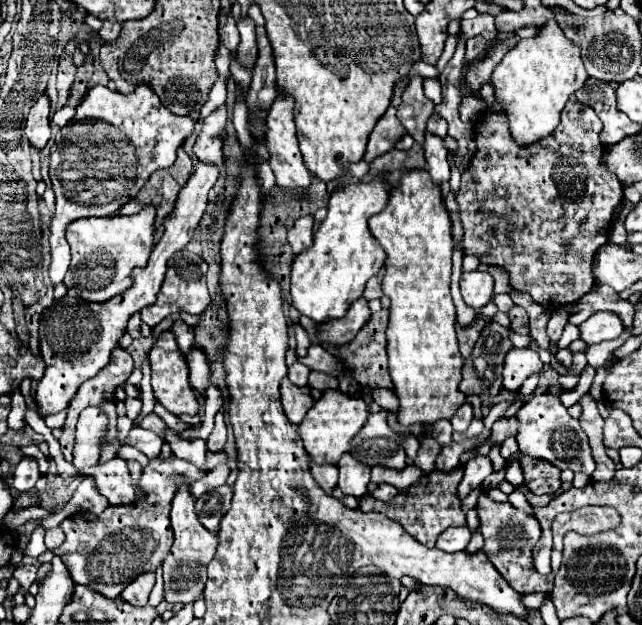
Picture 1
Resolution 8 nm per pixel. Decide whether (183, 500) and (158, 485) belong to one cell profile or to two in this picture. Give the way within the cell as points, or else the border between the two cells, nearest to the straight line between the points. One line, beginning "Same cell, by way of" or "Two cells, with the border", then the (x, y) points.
Two cells, with the border (161, 565), (170, 554), (174, 540), (170, 517), (171, 502), (175, 495), (173, 478), (176, 475), (183, 475), (187, 477), (191, 484)

